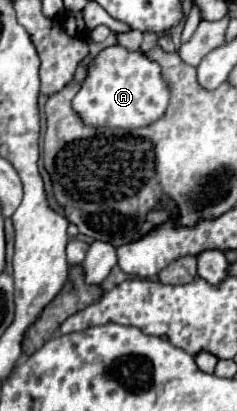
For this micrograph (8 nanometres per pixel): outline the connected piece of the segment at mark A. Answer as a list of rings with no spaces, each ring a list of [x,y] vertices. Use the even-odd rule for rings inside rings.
[[[113,44],[87,62],[87,74],[71,106],[85,126],[135,130],[159,120],[169,106],[169,96],[169,84],[155,60],[141,50],[127,50],[121,44]]]

